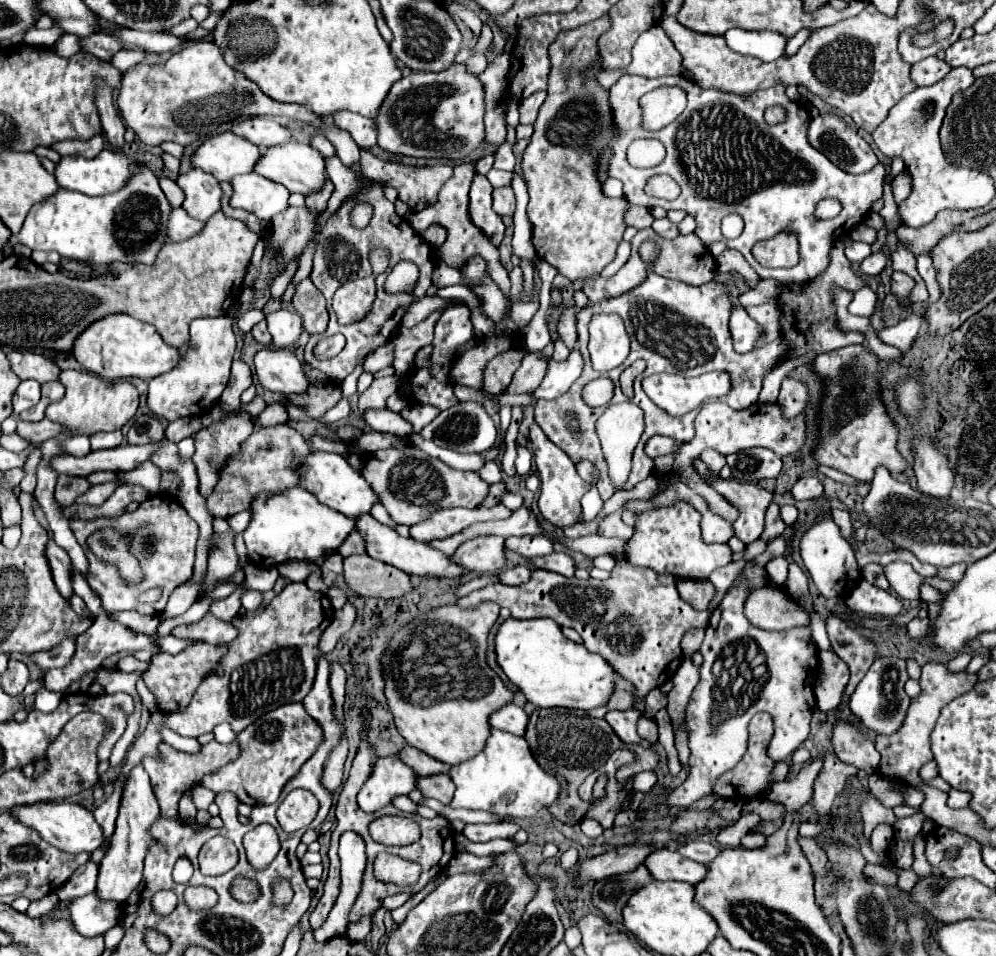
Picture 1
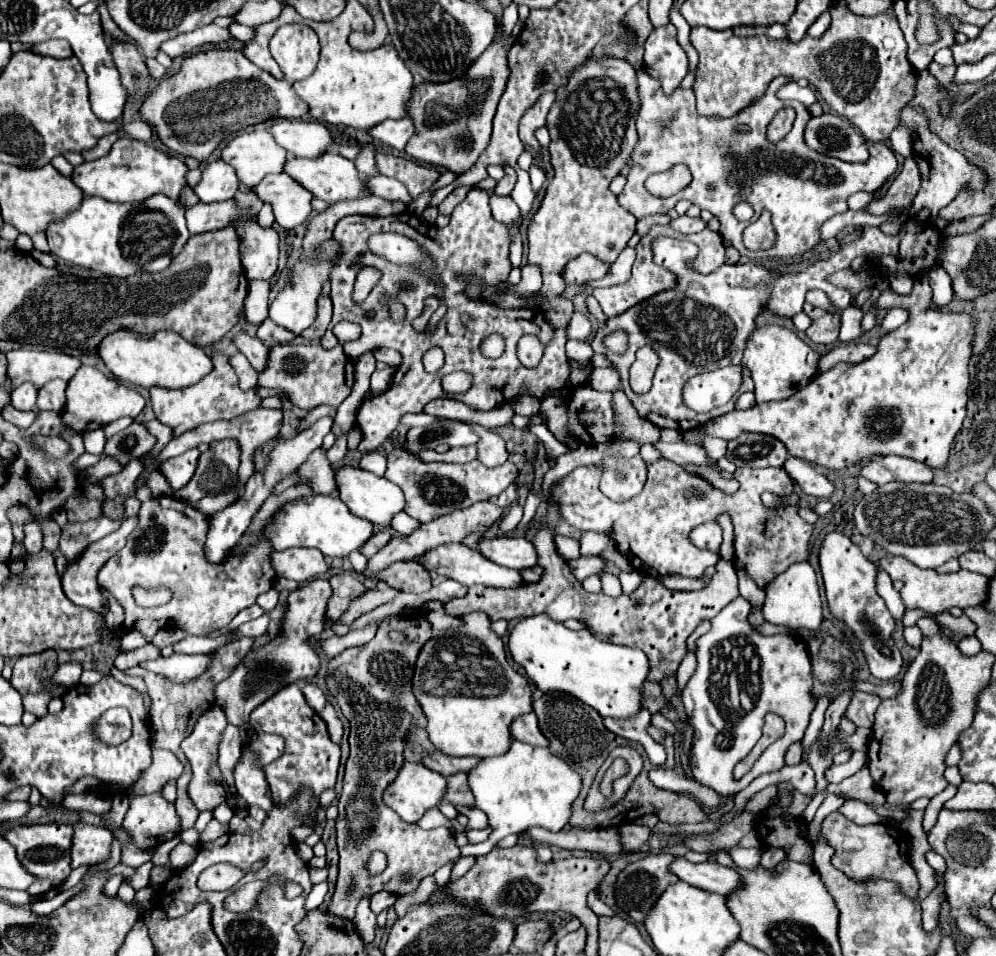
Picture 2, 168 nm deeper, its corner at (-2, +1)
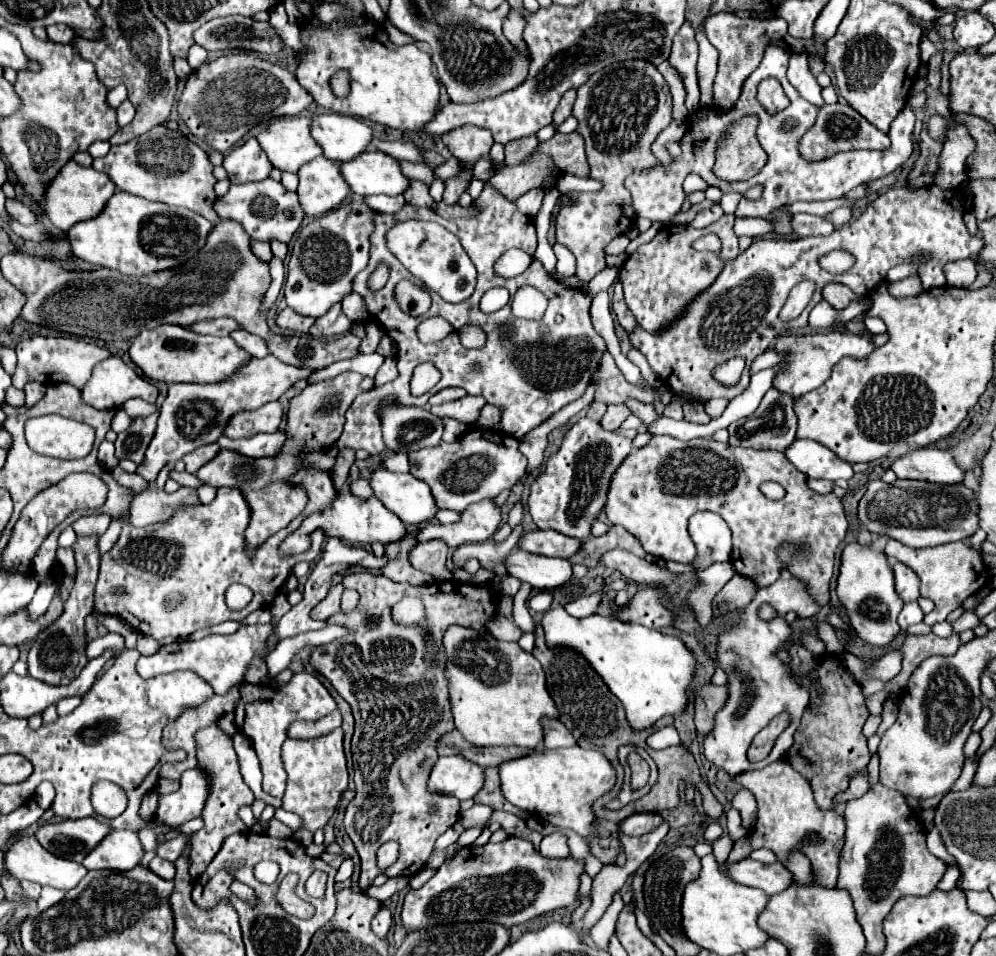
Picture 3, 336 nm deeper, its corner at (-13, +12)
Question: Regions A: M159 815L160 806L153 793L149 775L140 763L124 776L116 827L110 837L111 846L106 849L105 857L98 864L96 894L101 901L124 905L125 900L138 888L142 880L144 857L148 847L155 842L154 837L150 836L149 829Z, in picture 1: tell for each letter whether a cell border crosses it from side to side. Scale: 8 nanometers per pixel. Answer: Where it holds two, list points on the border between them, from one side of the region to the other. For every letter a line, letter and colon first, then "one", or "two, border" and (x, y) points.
A: one

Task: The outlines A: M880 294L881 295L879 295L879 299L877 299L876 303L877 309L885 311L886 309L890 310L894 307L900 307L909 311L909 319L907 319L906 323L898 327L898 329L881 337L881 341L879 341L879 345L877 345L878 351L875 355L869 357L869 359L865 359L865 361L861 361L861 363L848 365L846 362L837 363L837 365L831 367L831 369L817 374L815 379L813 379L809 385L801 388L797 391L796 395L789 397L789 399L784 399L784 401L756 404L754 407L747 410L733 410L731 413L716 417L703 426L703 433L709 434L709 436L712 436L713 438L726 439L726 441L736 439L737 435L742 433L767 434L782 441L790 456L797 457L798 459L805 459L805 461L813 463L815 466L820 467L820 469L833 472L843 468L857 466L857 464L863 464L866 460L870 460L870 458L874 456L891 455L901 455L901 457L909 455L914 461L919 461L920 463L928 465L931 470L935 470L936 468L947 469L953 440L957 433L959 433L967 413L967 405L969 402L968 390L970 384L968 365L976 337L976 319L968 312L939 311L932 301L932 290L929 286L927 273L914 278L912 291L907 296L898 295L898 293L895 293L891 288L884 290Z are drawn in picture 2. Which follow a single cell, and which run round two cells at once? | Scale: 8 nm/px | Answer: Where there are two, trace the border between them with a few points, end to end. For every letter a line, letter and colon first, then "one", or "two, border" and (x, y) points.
A: one

